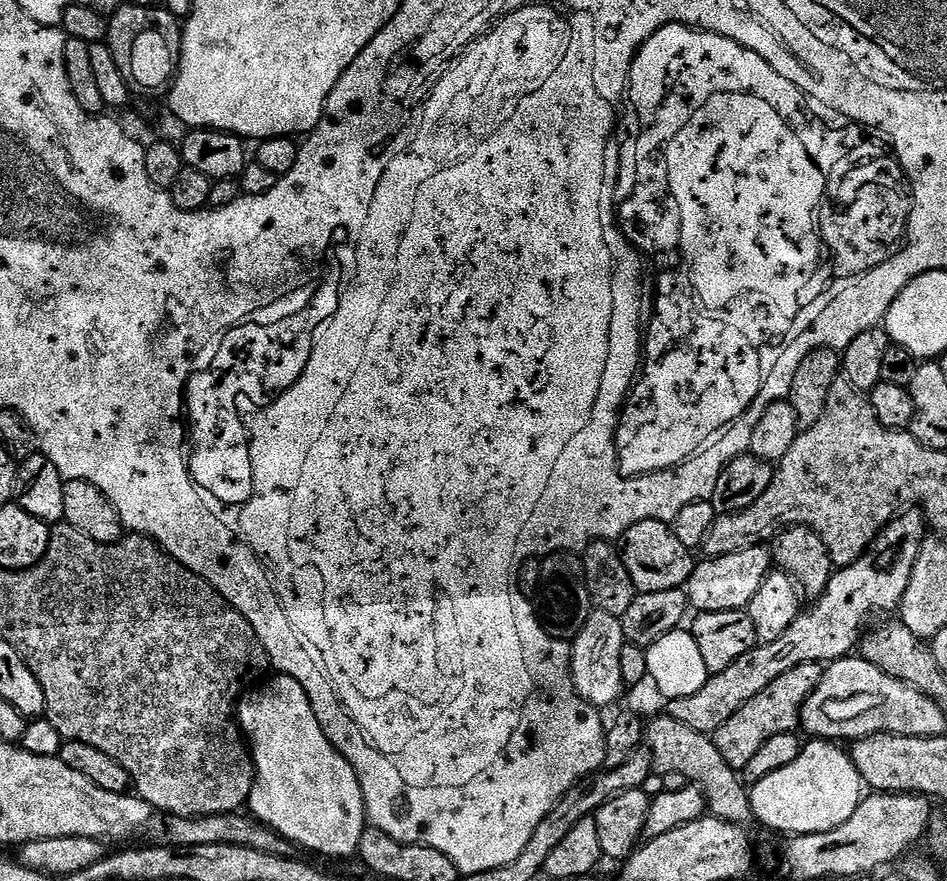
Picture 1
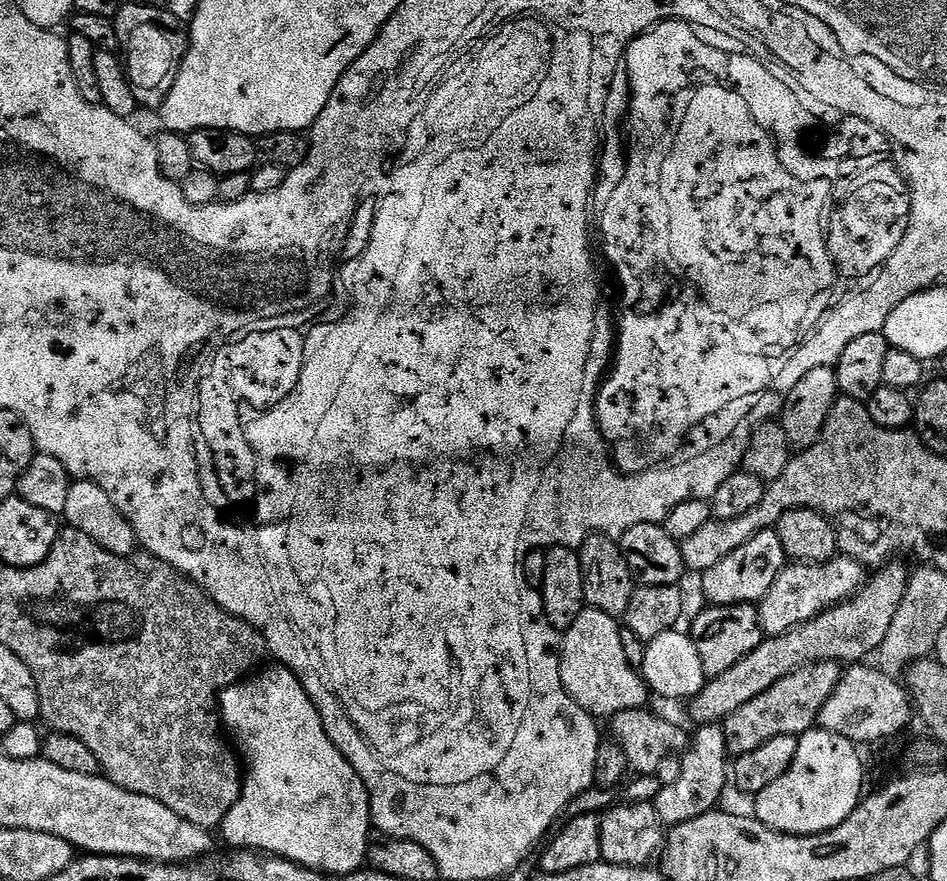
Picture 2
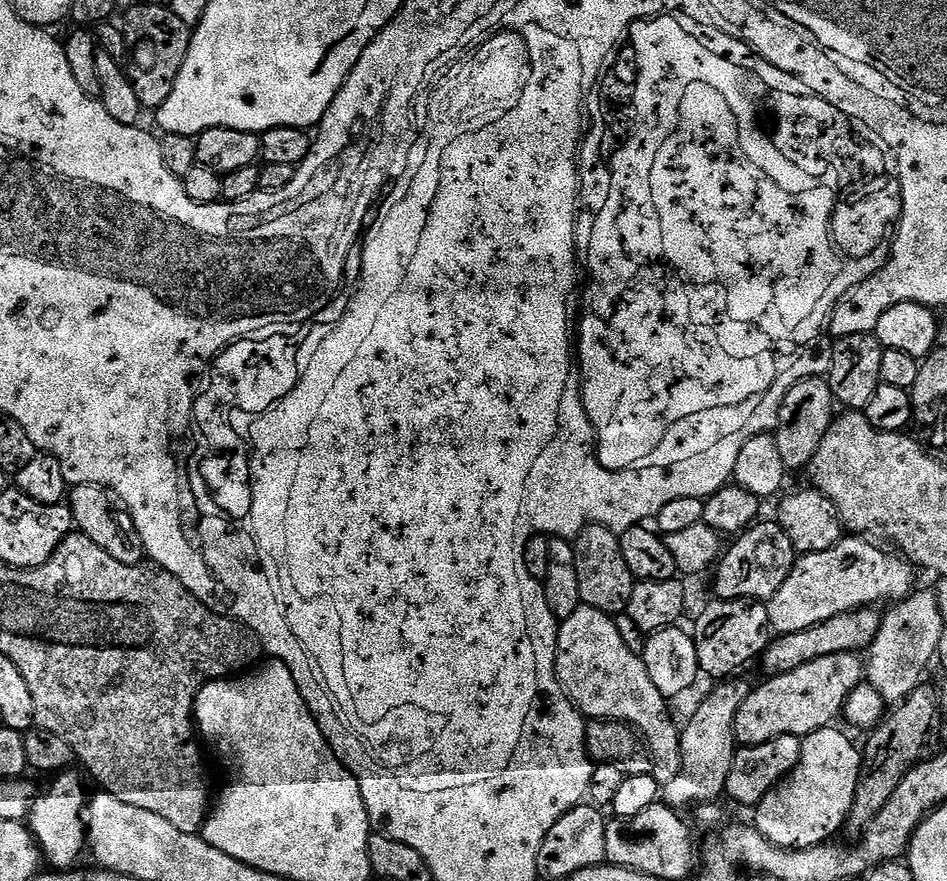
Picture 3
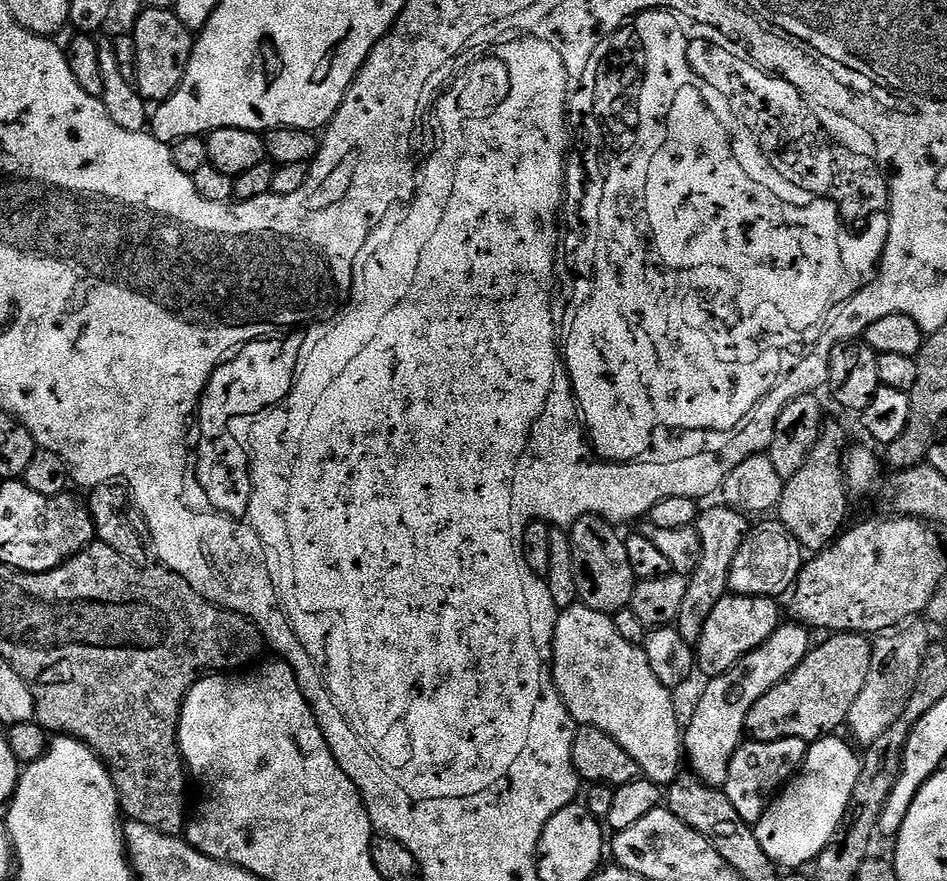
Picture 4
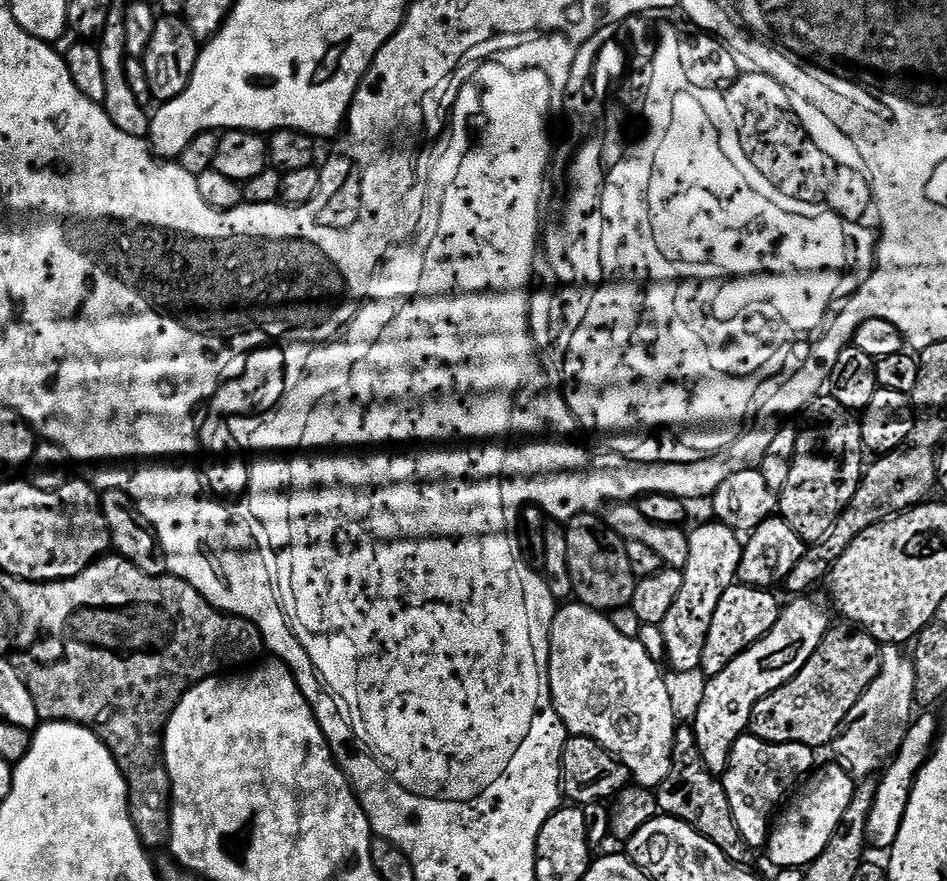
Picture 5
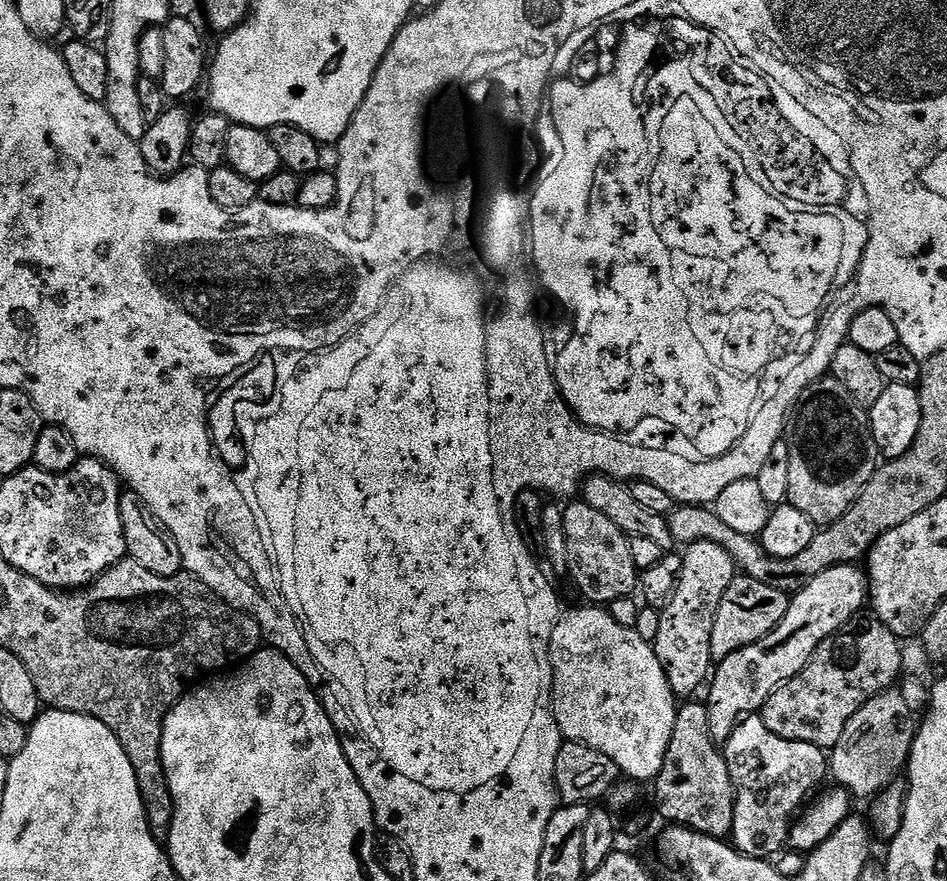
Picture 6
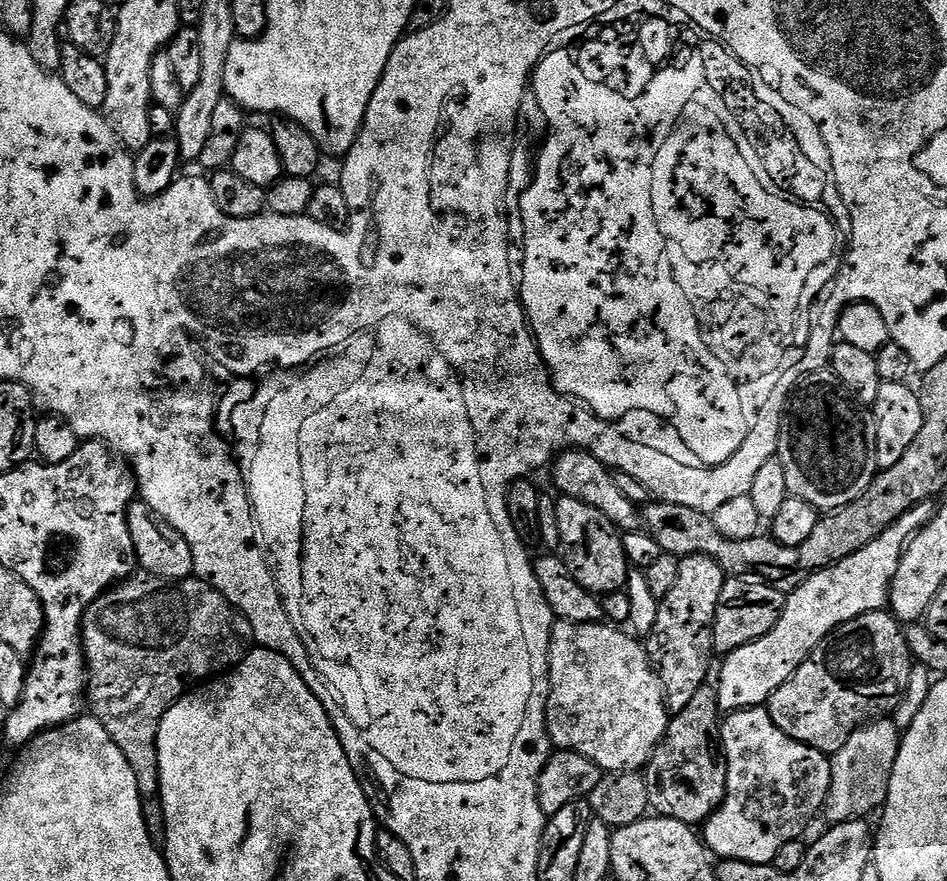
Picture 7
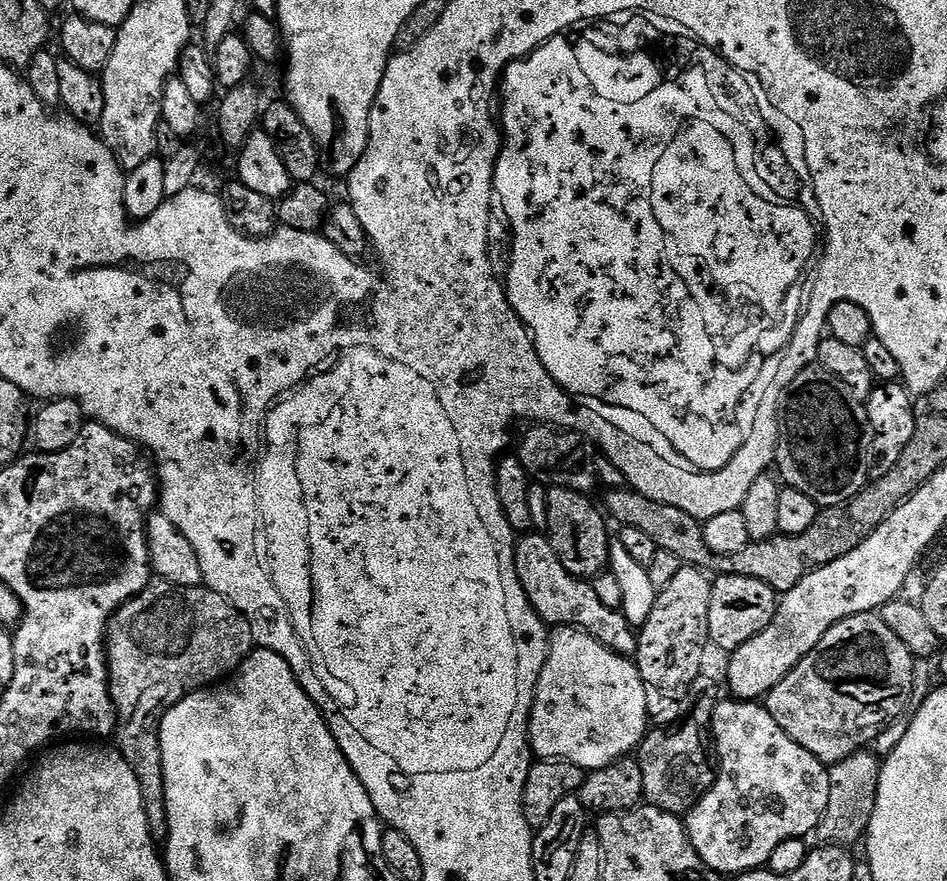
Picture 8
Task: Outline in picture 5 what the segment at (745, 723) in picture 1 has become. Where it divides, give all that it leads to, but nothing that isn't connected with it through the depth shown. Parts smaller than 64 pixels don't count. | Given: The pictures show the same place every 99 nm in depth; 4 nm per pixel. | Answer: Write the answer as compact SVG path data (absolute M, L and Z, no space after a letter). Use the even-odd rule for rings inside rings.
M829 627L818 650L810 654L810 662L778 690L762 697L752 711L751 735L766 743L804 743L815 750L831 745L840 735L854 702L874 682L880 672L880 641L862 628Z

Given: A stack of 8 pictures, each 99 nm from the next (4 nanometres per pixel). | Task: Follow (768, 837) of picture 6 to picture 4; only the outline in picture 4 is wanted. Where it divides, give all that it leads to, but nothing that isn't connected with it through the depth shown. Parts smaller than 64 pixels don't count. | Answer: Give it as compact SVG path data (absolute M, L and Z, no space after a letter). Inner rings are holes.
M796 738L780 739L770 743L758 743L753 740L741 743L731 759L722 789L730 799L731 805L738 811L741 821L754 826L760 820L772 796L799 771L808 753L808 745L807 741Z

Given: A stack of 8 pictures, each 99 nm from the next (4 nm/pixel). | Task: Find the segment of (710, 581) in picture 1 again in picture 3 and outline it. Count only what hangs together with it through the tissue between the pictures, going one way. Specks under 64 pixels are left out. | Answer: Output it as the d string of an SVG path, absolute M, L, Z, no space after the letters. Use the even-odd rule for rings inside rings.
M774 520L757 522L731 541L732 549L725 551L715 565L716 593L722 600L759 600L767 602L789 577L798 553L785 531Z

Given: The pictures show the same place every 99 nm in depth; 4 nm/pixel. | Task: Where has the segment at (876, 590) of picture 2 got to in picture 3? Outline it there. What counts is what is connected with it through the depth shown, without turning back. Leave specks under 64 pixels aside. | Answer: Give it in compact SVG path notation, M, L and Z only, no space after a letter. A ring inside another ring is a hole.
M875 607L857 608L854 612L835 616L818 626L810 626L810 630L776 636L762 657L765 673L768 676L790 674L790 670L798 670L798 666L806 666L806 662L814 662L814 658L826 658L826 654L863 653L871 648L874 638L878 638L881 619L881 613Z

